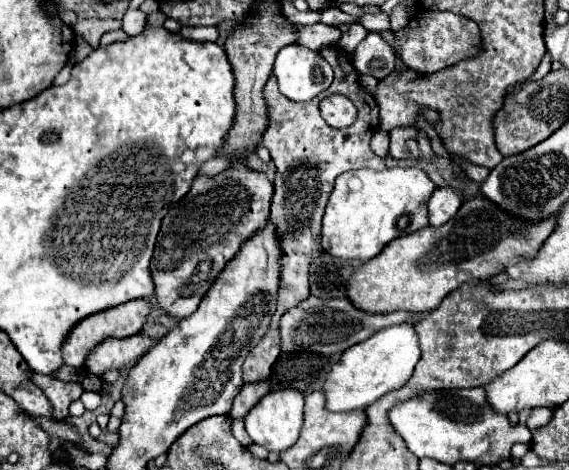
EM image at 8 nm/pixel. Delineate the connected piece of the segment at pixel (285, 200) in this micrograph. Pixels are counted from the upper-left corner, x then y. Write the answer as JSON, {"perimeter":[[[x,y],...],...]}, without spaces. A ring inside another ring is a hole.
{"perimeter":[[[325,47],[321,49],[321,55],[329,61],[333,67],[334,80],[333,85],[317,95],[317,99],[311,99],[307,103],[295,103],[281,95],[277,87],[275,75],[269,77],[265,85],[265,103],[269,107],[269,125],[263,133],[261,143],[269,149],[271,159],[277,167],[275,175],[275,193],[273,193],[273,203],[271,203],[271,223],[275,227],[279,247],[283,251],[279,259],[279,291],[277,291],[277,311],[271,319],[269,331],[263,335],[263,339],[249,351],[241,371],[243,371],[243,383],[257,383],[269,377],[271,365],[277,361],[281,353],[281,335],[279,335],[279,319],[281,315],[297,307],[301,301],[305,301],[311,293],[309,289],[309,265],[323,253],[321,247],[321,219],[325,213],[325,203],[333,191],[335,179],[353,169],[375,169],[381,171],[385,169],[385,159],[377,157],[369,141],[373,133],[379,129],[379,107],[375,99],[359,85],[357,81],[357,71],[349,63],[347,53],[343,49],[335,47]],[[341,93],[347,99],[351,99],[357,105],[357,119],[353,125],[335,129],[329,127],[321,115],[319,115],[319,101]]]}

